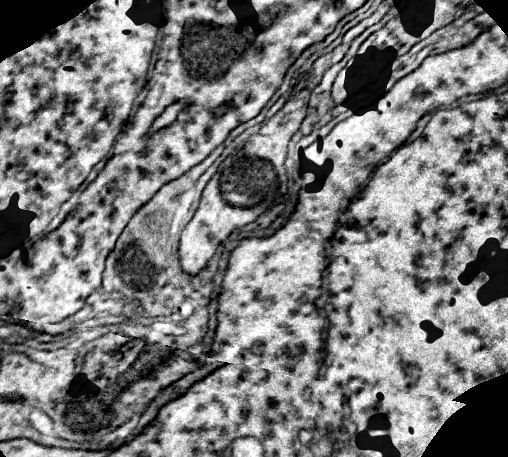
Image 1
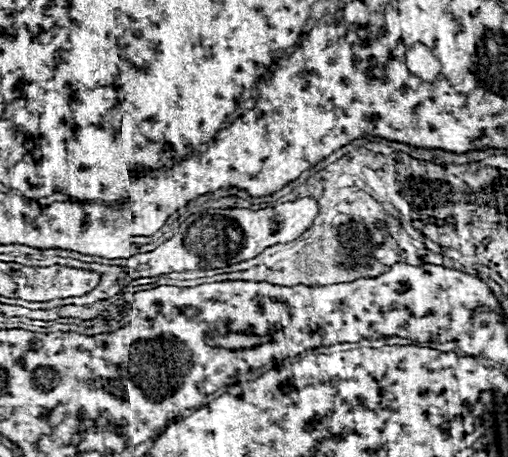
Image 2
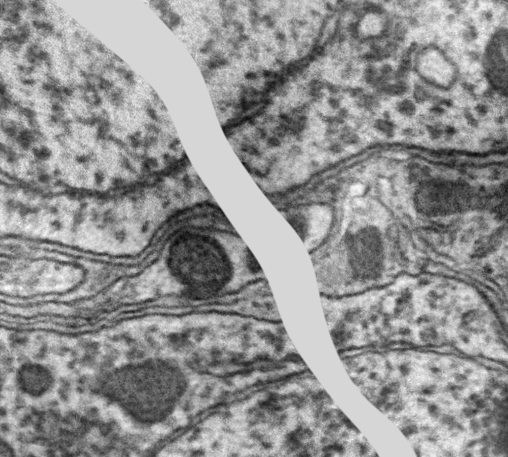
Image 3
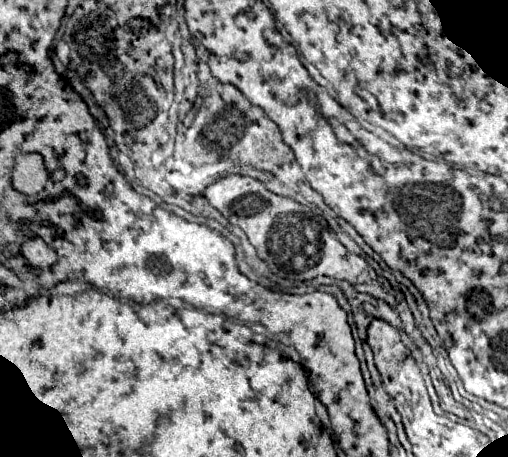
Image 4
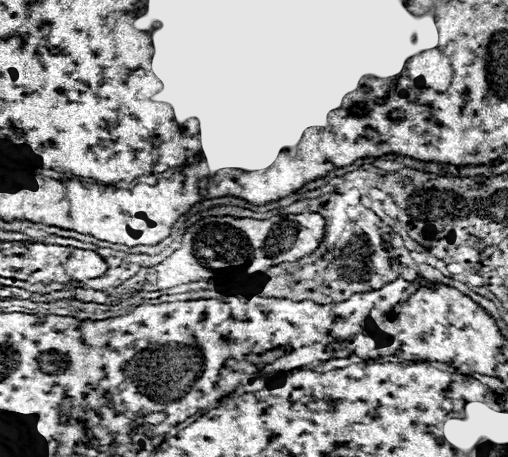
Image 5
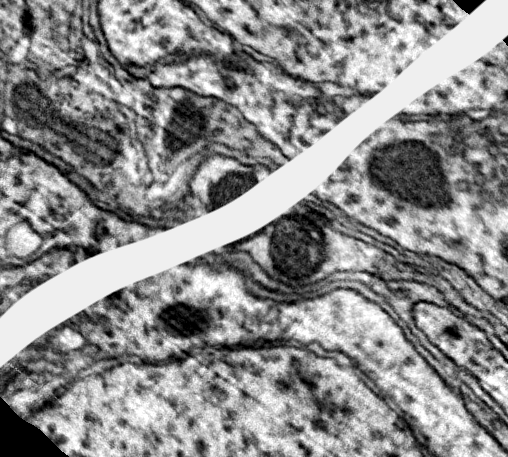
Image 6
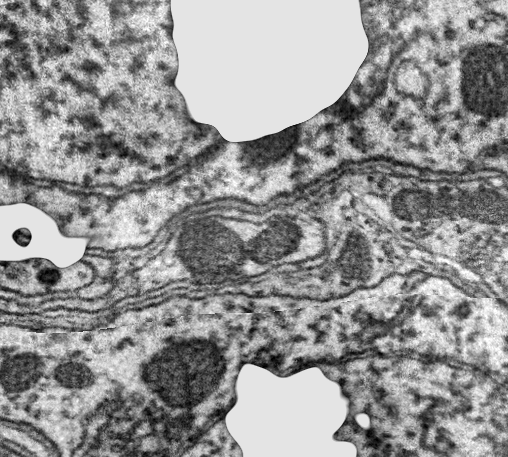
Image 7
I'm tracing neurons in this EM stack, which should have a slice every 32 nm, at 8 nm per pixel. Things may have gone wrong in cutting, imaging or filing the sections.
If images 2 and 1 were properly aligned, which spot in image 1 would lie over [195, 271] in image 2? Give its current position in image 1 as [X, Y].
[240, 145]

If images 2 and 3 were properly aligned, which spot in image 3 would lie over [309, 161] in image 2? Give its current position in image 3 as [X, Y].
[317, 168]

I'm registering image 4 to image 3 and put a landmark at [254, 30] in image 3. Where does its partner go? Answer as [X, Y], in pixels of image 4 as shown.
[108, 348]

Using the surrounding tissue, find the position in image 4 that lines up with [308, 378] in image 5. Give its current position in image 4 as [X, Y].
[346, 93]

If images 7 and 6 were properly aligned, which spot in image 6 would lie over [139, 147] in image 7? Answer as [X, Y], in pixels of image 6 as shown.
[294, 383]

